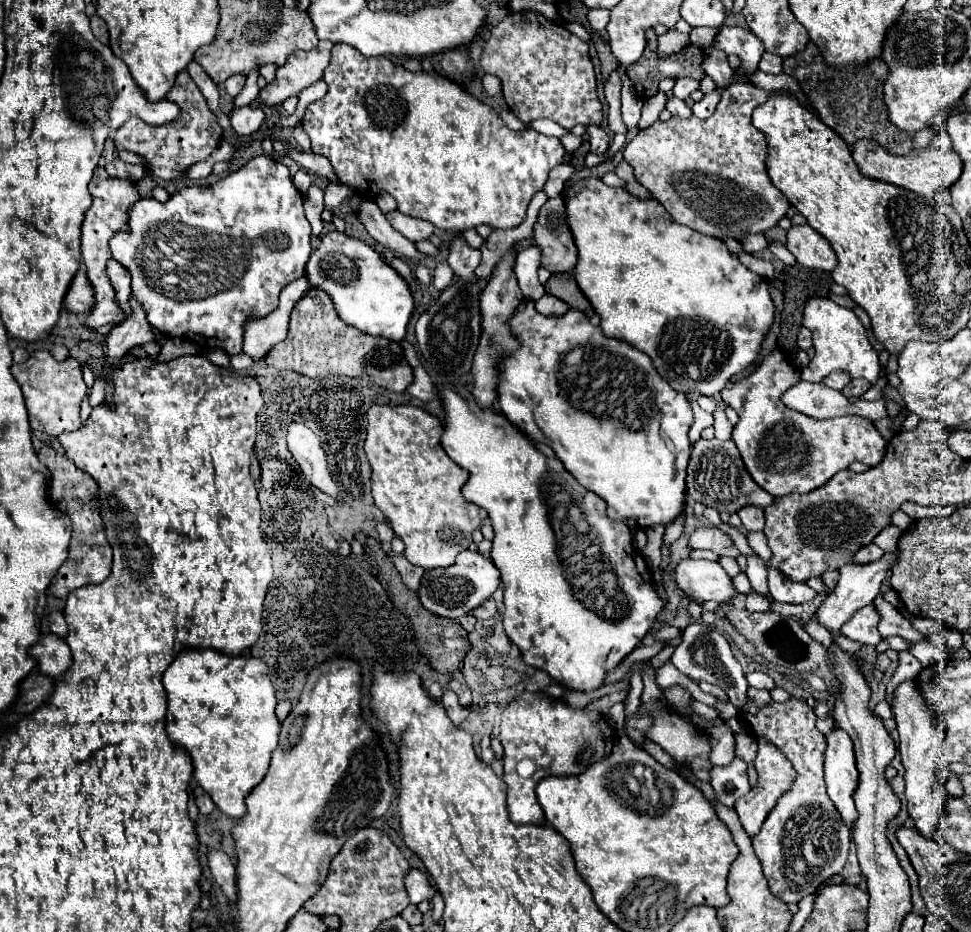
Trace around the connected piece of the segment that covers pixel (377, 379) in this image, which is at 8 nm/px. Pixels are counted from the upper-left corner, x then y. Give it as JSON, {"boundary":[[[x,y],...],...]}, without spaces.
{"boundary":[[[310,289],[298,301],[290,315],[288,337],[274,345],[264,361],[278,371],[296,371],[312,379],[328,375],[358,377],[388,391],[404,391],[414,381],[400,343],[384,337],[372,337],[346,325],[336,315],[332,299],[320,289]]]}

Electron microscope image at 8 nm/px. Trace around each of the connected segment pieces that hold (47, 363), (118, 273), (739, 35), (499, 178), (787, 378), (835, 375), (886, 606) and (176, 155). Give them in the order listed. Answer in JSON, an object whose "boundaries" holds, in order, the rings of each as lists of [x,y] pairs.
{"boundaries":[[[[34,351],[28,361],[12,365],[12,375],[22,387],[32,429],[60,435],[80,427],[80,401],[84,399],[86,383],[82,381],[82,369],[76,359],[68,357],[66,361],[56,361],[50,351]]],[[[114,259],[108,263],[106,271],[108,271],[108,277],[110,277],[114,289],[116,289],[116,301],[118,301],[118,305],[122,307],[122,311],[126,313],[126,317],[130,317],[132,315],[130,313],[130,305],[128,305],[128,297],[132,293],[132,287],[130,287],[130,279],[132,277],[130,277],[130,273],[124,271],[124,267],[118,261],[114,261]]],[[[720,27],[716,33],[716,45],[728,55],[734,53],[742,59],[742,65],[736,69],[732,81],[750,81],[754,71],[758,71],[758,61],[762,57],[764,43],[744,27]]],[[[338,43],[332,47],[332,59],[324,71],[324,81],[328,85],[328,93],[320,101],[314,101],[312,105],[308,105],[304,119],[302,119],[302,127],[312,139],[312,151],[318,155],[324,155],[332,163],[336,175],[340,177],[340,183],[344,183],[360,193],[372,191],[374,197],[378,197],[380,193],[390,193],[398,201],[400,213],[410,215],[410,217],[418,217],[418,219],[426,219],[444,231],[466,231],[466,229],[474,229],[478,225],[490,225],[494,229],[518,227],[526,219],[526,207],[528,207],[530,199],[534,197],[534,193],[542,191],[550,169],[560,165],[566,155],[566,149],[562,147],[560,139],[556,139],[556,137],[546,137],[534,129],[510,131],[504,125],[504,121],[500,119],[500,115],[490,105],[478,101],[474,95],[464,91],[454,81],[450,81],[438,73],[426,73],[426,71],[412,73],[412,71],[404,69],[402,65],[394,65],[388,57],[364,57],[362,53],[354,51],[354,47],[344,45],[344,43]]],[[[772,349],[758,369],[738,383],[726,385],[720,393],[740,417],[734,427],[732,441],[736,443],[742,461],[752,479],[770,495],[810,493],[832,475],[846,469],[852,461],[876,465],[884,457],[886,439],[878,433],[874,423],[862,417],[812,419],[782,403],[782,393],[800,381],[800,371],[792,365],[784,351]]],[[[832,371],[832,373],[824,379],[824,383],[826,383],[830,389],[838,389],[838,391],[842,391],[850,381],[852,381],[852,377],[846,375],[846,371]]],[[[882,595],[874,601],[874,605],[878,607],[878,611],[880,611],[880,615],[882,615],[882,621],[880,621],[880,625],[878,625],[878,631],[880,631],[882,637],[898,635],[898,637],[906,639],[908,643],[918,643],[918,641],[924,641],[924,639],[926,639],[920,631],[916,631],[916,629],[912,627],[912,623],[910,623],[906,617],[902,617],[902,615],[898,613],[896,607],[892,607],[890,603],[886,603],[886,601],[882,599]]],[[[180,71],[166,99],[180,107],[180,117],[174,119],[174,123],[152,127],[142,119],[128,119],[122,127],[116,129],[112,139],[118,151],[124,149],[144,157],[150,165],[150,171],[156,177],[176,179],[176,177],[182,177],[194,163],[204,161],[222,143],[224,131],[218,123],[218,117],[210,111],[204,95],[200,93],[200,89],[196,87],[196,83],[190,79],[186,71]]]]}

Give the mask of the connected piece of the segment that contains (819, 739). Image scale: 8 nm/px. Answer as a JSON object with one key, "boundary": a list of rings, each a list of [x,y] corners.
{"boundary":[[[794,695],[784,703],[772,701],[766,707],[758,707],[748,699],[738,717],[742,717],[746,729],[756,739],[760,737],[776,745],[796,771],[792,787],[778,799],[766,817],[760,835],[752,839],[752,845],[762,863],[770,891],[784,903],[798,903],[802,897],[812,895],[832,875],[842,873],[850,849],[850,827],[842,821],[824,785],[822,749],[826,749],[826,741],[814,725],[814,711]]]}

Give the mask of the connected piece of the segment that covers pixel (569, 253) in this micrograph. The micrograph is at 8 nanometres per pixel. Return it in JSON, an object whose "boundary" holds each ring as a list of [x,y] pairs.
{"boundary":[[[548,199],[534,225],[534,243],[542,249],[542,267],[550,273],[572,273],[578,261],[572,233],[566,225],[564,199]]]}

